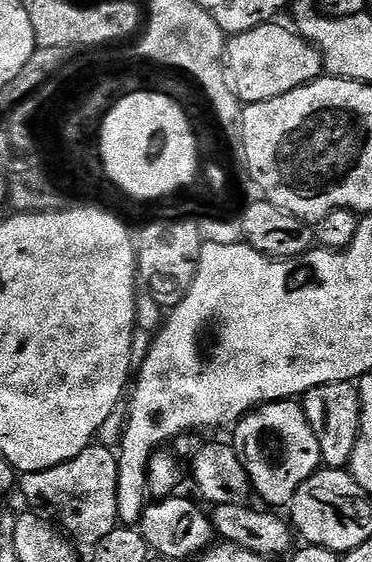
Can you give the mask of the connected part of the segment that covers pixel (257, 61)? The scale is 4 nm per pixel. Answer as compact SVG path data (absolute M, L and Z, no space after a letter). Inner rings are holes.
M269 21L260 27L233 35L228 40L228 70L230 83L241 104L261 103L282 93L313 83L322 75L322 55L303 35L295 30L279 27L279 22Z

